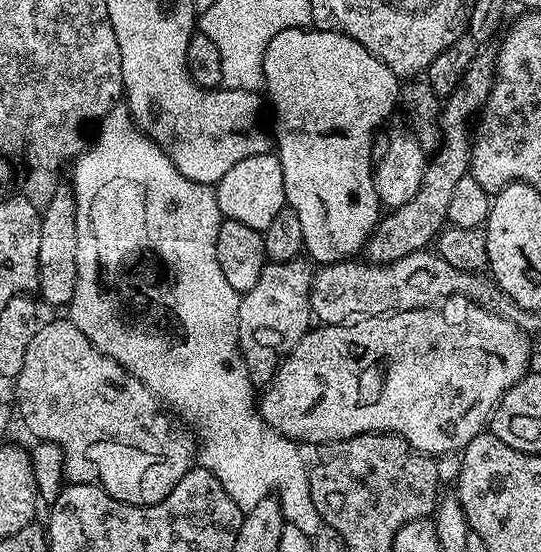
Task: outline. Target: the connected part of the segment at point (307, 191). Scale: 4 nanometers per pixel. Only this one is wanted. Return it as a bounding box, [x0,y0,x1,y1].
[264,26,400,264]

